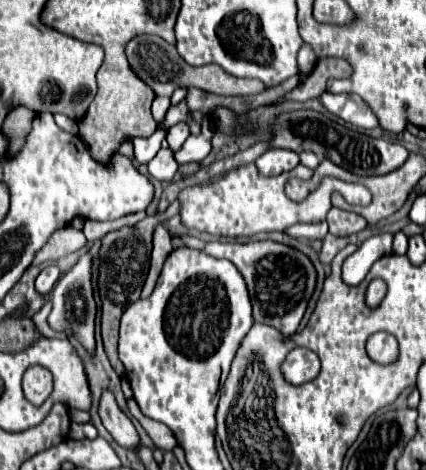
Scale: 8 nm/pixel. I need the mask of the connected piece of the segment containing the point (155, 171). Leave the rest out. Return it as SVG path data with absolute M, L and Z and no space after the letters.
M160 150L150 162L148 162L148 172L152 178L160 180L160 182L172 182L172 178L176 176L178 164L172 160L172 150Z

